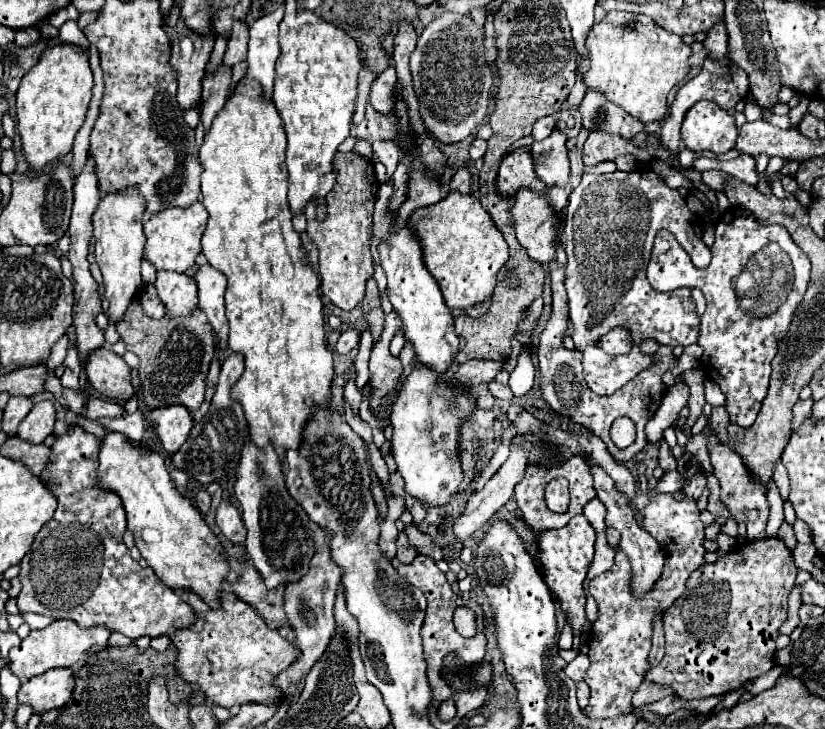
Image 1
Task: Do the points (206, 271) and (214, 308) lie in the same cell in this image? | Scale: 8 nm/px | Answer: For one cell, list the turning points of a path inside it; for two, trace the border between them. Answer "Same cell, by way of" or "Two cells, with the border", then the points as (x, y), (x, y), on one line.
Same cell, by way of (206, 290)

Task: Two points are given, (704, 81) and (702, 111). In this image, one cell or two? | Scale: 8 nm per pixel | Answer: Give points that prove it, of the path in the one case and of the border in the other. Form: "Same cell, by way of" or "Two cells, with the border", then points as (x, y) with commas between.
Two cells, with the border (682, 145), (681, 128), (683, 120), (685, 119), (686, 113), (697, 102), (708, 100), (714, 102), (715, 104), (718, 104), (723, 110), (731, 112)

